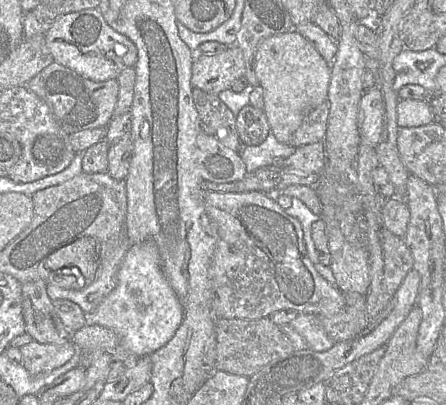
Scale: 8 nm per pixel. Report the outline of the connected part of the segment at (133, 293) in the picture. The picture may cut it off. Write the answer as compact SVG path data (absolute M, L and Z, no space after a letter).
M144 242L128 248L117 273L115 288L92 312L84 313L84 316L85 326L100 325L111 329L117 335L120 353L115 353L114 359L124 362L130 363L149 356L172 339L183 320L183 308L162 272L159 252L154 243Z

